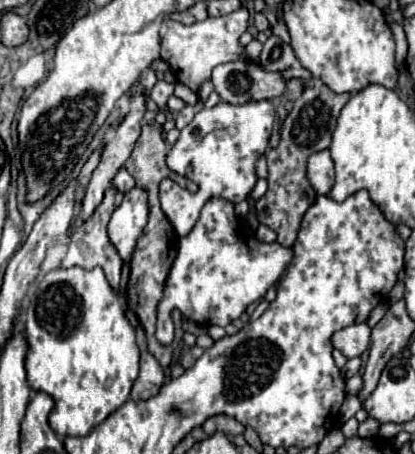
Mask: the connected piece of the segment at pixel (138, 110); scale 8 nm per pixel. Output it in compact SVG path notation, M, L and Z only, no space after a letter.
M135 94L133 100L131 100L131 110L125 114L123 122L117 126L117 130L105 142L105 150L103 150L101 162L95 168L95 172L93 172L93 176L91 176L91 180L89 180L87 188L85 188L85 196L83 196L83 204L81 204L81 220L89 220L89 216L95 212L95 208L101 204L105 190L111 186L111 180L123 168L125 160L129 160L133 144L137 142L137 138L141 134L141 118L143 118L143 114L145 114L145 96L143 94Z

